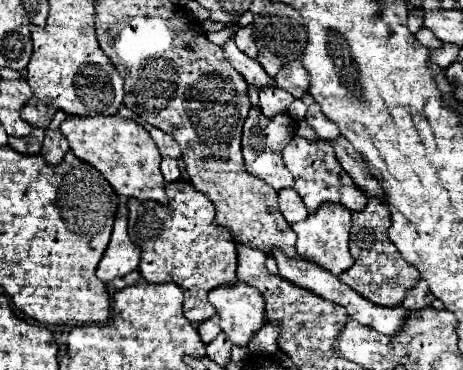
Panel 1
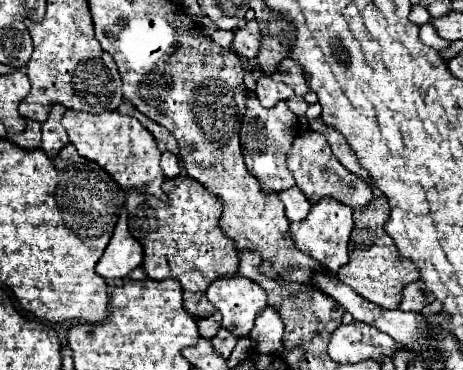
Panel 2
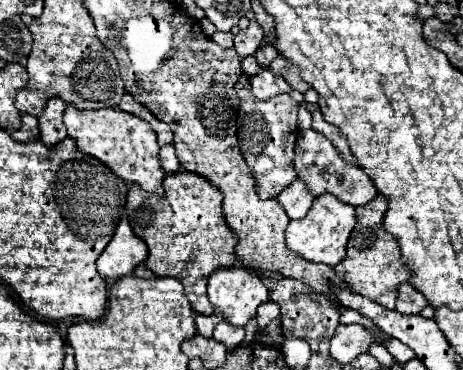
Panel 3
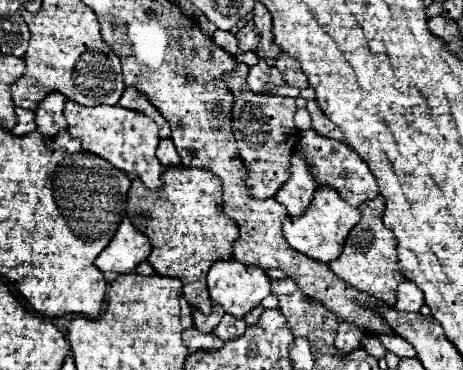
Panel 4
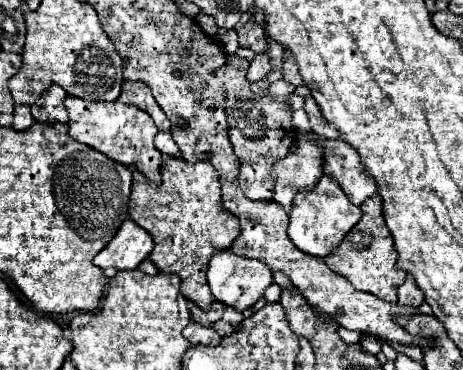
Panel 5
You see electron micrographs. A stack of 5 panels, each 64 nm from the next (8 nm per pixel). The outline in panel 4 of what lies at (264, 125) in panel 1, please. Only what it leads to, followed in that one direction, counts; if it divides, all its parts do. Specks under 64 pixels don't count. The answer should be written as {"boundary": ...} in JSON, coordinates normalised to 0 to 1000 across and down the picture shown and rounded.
{"boundary":[[[514,173],[514,184],[488,211],[492,238],[510,265],[501,292],[501,341],[523,438],[536,454],[536,481],[531,481],[536,514],[553,541],[575,541],[575,535],[592,535],[605,503],[626,476],[626,427],[644,373],[644,351],[635,341],[639,270],[613,259],[609,270],[579,270],[575,259],[544,254],[531,227],[536,189],[540,184],[531,173]]]}

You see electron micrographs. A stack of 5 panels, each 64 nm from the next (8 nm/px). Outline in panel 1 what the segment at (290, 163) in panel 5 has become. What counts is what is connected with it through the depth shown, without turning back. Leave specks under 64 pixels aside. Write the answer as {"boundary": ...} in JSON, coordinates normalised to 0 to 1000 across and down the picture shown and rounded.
{"boundary":[[[613,508],[613,514],[600,519],[600,562],[613,578],[613,589],[622,595],[622,605],[648,600],[648,595],[657,595],[665,584],[648,530],[631,508]]]}

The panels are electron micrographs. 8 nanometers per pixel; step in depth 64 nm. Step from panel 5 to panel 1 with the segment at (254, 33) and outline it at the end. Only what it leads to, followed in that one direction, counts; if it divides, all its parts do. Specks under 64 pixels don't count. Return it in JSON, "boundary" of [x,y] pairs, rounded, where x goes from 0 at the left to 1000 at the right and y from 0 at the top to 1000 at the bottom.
{"boundary":[[[536,70],[536,76],[514,76],[514,86],[510,86],[510,124],[514,124],[531,151],[553,157],[557,130],[553,130],[553,114],[549,114],[544,70]]]}

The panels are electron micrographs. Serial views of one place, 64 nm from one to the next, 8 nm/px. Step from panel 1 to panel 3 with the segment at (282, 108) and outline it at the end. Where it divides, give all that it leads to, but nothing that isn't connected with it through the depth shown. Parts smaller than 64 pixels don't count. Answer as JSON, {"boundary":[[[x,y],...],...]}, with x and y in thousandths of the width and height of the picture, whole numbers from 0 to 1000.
{"boundary":[[[566,189],[557,205],[549,205],[540,216],[540,232],[544,232],[544,254],[557,270],[583,270],[583,265],[592,265],[600,254],[631,249],[622,222],[605,216],[605,205],[592,205],[583,189]]]}

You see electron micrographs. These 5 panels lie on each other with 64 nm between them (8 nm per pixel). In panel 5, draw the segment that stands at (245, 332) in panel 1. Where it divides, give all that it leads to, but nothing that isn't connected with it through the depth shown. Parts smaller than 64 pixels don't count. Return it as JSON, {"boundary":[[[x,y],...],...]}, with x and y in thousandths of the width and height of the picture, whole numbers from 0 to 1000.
{"boundary":[[[501,676],[467,681],[449,714],[449,773],[458,800],[484,827],[497,827],[514,843],[527,843],[531,832],[549,827],[570,800],[570,784],[583,768],[587,768],[587,735],[579,730],[575,714],[566,714],[562,703],[536,703],[510,692]]]}

